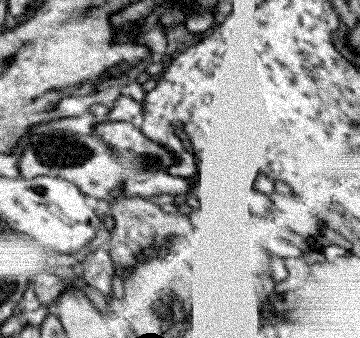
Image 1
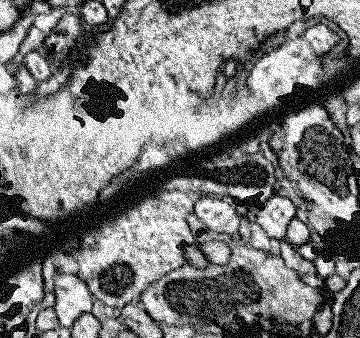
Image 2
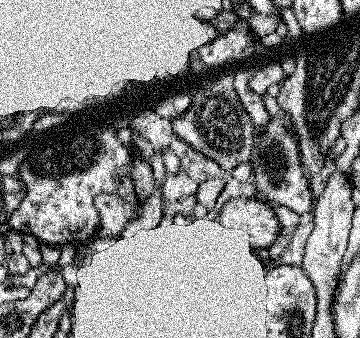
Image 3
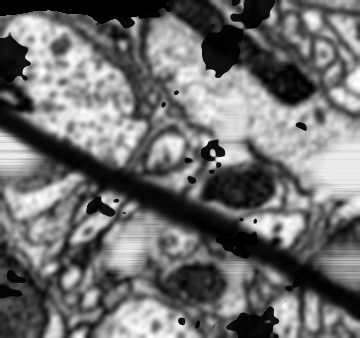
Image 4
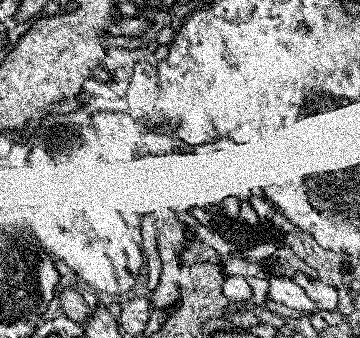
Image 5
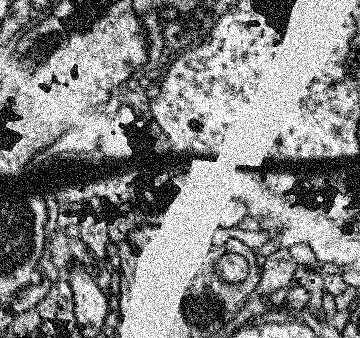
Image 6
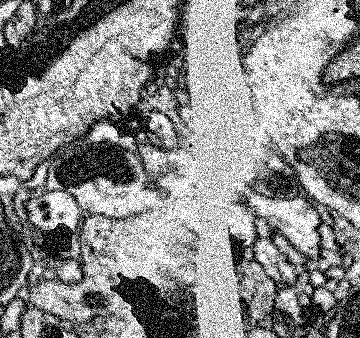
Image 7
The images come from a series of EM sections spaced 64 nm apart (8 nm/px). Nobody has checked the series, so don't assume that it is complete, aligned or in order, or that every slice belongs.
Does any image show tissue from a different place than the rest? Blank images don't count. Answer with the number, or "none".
3

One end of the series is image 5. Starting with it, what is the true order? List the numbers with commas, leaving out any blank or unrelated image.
5, 1, 6, 4, 7, 2

